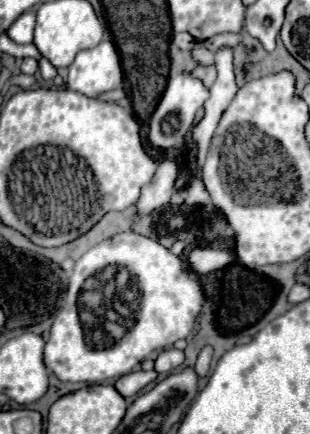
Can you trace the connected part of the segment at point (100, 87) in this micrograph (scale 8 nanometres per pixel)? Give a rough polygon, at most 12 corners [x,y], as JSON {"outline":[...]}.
{"outline":[[112,41],[80,51],[68,87],[98,97],[122,85]]}

